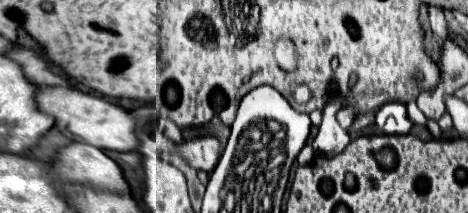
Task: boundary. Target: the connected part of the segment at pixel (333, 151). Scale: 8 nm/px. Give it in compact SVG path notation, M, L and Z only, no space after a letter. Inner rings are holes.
M330 102L324 108L324 118L322 118L322 126L318 130L318 136L312 142L312 148L316 154L324 154L324 156L338 156L350 142L348 132L336 122L334 114L340 108L338 102Z

